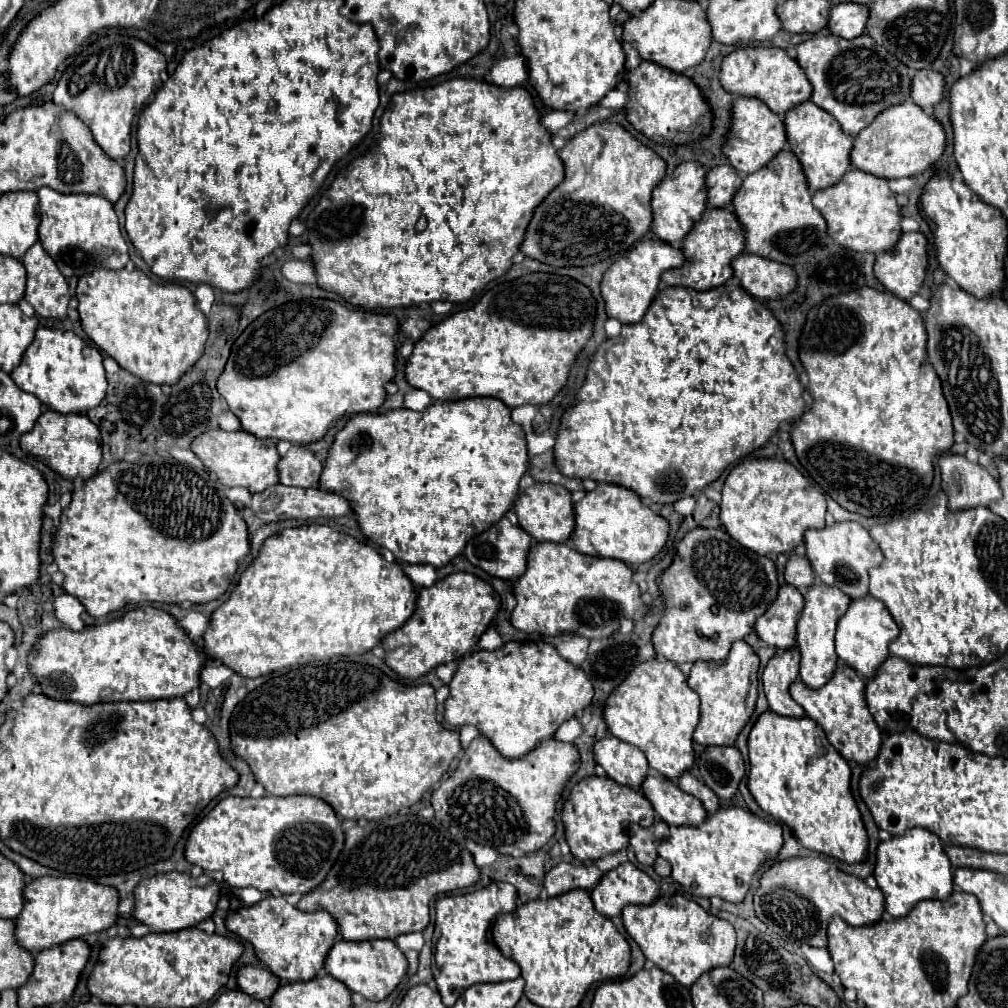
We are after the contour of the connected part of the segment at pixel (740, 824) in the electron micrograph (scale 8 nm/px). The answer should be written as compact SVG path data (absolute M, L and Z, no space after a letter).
M722 808L716 814L708 814L708 820L700 826L670 828L670 838L656 842L658 854L666 862L670 862L672 878L680 884L680 888L686 894L700 896L700 898L718 896L718 898L722 898L726 902L734 902L734 904L740 904L744 900L756 874L764 868L764 864L768 860L774 860L778 856L782 846L784 846L784 838L782 838L782 828L778 824L766 822L742 808Z

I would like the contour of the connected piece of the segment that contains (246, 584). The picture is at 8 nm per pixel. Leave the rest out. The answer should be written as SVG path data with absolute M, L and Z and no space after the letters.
M326 524L286 528L264 542L230 598L212 614L210 628L204 632L204 652L246 678L264 676L274 670L319 665L348 654L364 654L380 646L386 634L398 630L414 614L416 596L418 590L402 566L386 562L374 546Z

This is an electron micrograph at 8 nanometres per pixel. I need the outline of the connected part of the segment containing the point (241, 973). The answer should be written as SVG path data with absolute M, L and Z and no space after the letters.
M256 964L256 966L242 966L238 970L238 986L242 992L254 996L256 1000L268 1002L272 994L280 988L280 980L270 974L268 968Z

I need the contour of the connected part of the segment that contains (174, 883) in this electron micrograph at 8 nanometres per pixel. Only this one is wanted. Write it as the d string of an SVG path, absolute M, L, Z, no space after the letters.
M166 872L142 880L134 890L134 896L136 896L134 908L136 920L146 924L152 932L176 932L198 926L200 922L212 918L222 896L222 886L206 874L194 878L182 872Z

